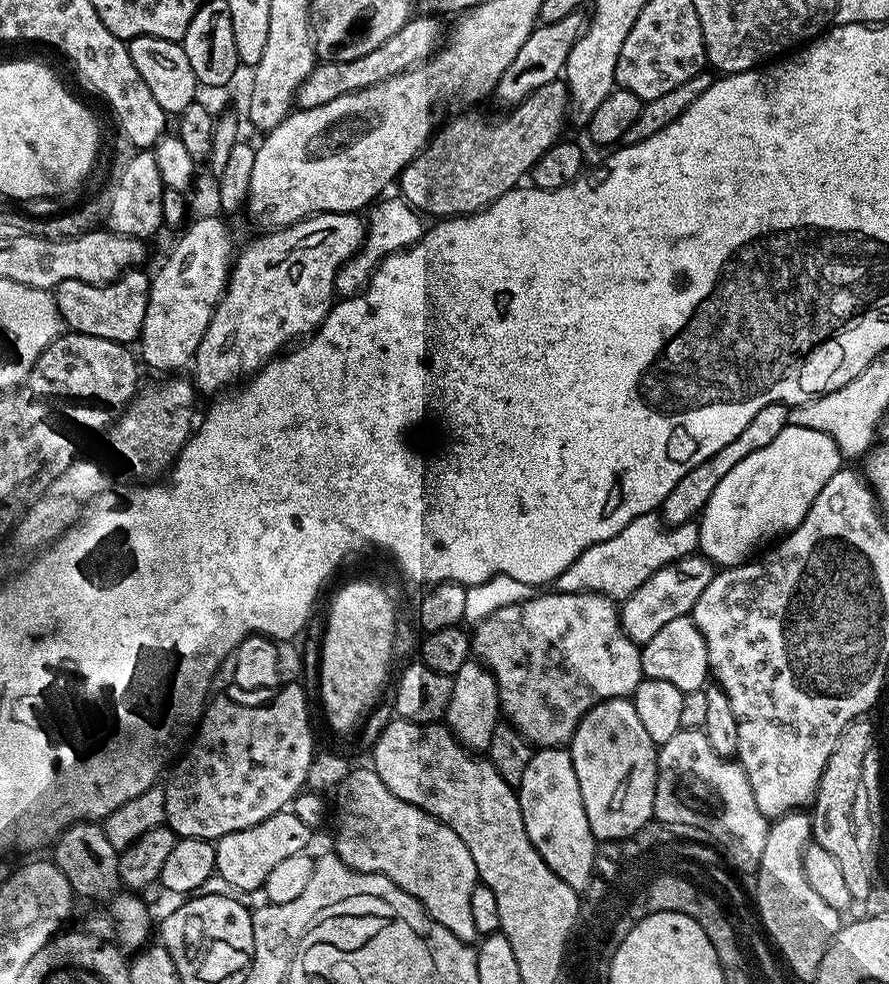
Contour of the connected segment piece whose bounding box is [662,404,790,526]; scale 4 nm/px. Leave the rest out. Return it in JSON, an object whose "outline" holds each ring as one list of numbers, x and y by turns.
{"outline":[[786,404,762,406,762,410,758,410,758,414,754,414,754,418,750,418,750,426,746,426,746,430,742,430,742,434,738,434,738,438,726,442,726,446,722,446,722,450,718,450,718,454,710,454,710,458,706,458,706,462,694,466,694,470,690,470,690,474,686,474,686,478,682,478,682,482,678,482,678,486,674,486,674,490,670,490,670,494,664,500,662,505,663,523,675,526,695,521,703,512,710,494,714,494,718,482,722,482,722,478,726,478,726,474,730,474,730,470,734,470,734,466,738,466,738,462,742,462,742,458,750,458,750,454,754,454,754,450,762,450,762,446,770,446,770,442,774,442,774,438,778,438,778,434,782,434,782,430,788,427,789,409,789,405]]}

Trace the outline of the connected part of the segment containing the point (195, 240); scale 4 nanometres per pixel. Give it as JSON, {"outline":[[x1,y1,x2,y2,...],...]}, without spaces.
{"outline":[[212,216,194,220,179,233,180,241,156,276,154,272,151,277,146,318,138,341,143,363,164,374,176,374,179,368,191,365,198,342,202,342,202,334,206,334,206,326,210,326,210,318,214,318,214,310,228,289,228,273,234,263,231,230]]}

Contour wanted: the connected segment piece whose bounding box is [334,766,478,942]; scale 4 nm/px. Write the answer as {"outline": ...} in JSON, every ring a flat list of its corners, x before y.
{"outline":[[353,767,339,786,336,796,336,848,335,855,339,856,346,866,356,872,382,874,394,882,406,894,410,894,425,908,450,934,460,940,469,942,477,939,473,915,470,914,470,898,474,886,478,882,474,858,470,858,470,850,466,850,466,842,450,830,441,820,435,820,430,814,423,812,418,806,410,802,402,802,390,790,386,790,386,782,378,778,378,774,371,767]]}

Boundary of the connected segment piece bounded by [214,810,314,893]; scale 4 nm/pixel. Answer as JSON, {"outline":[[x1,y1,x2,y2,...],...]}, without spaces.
{"outline":[[285,810,258,822,258,826,250,826,246,830,234,830,234,834,226,834,221,840,215,841,216,849,216,870,215,873,226,878,231,885,238,886,250,892,259,893,263,889,266,878,270,878,271,872,281,864,285,858,299,852,308,852,308,843,312,840,313,829,308,827,306,822,298,818,292,810]]}

